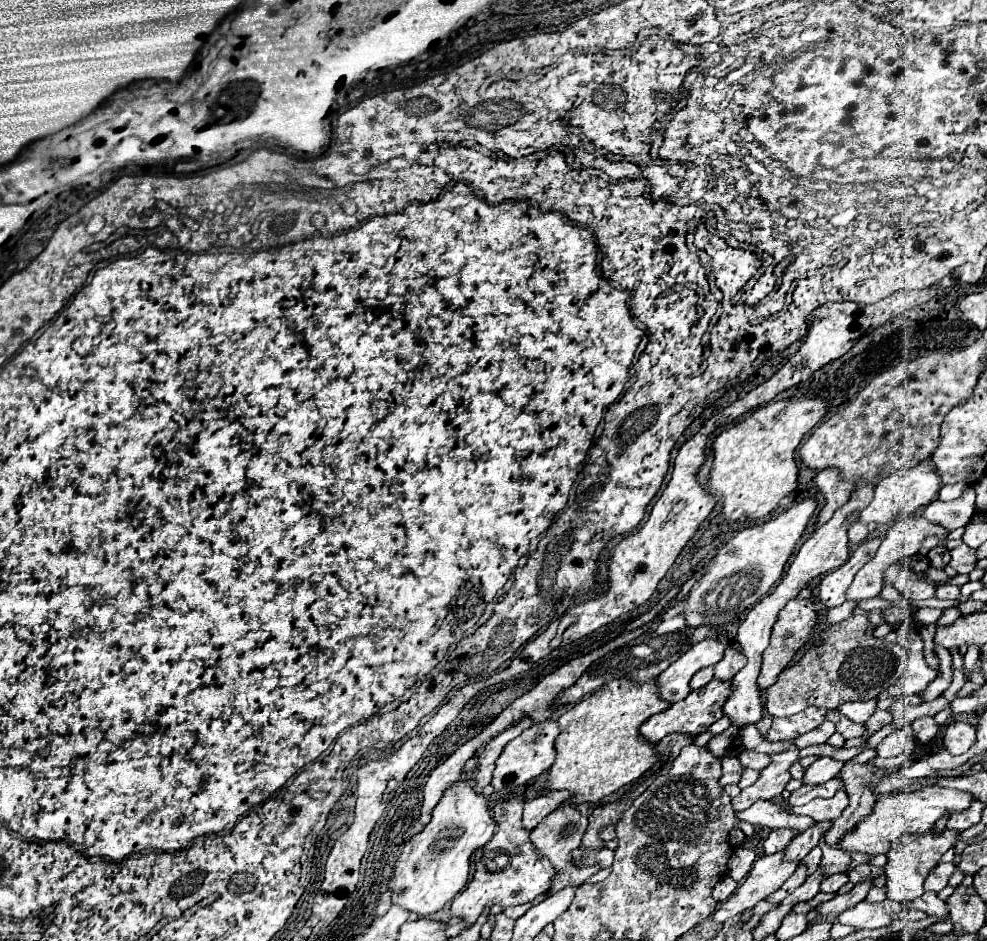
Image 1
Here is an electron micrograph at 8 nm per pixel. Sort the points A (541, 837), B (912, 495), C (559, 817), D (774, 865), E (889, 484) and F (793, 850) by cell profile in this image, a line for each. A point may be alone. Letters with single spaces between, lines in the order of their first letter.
A C
B E
D
F

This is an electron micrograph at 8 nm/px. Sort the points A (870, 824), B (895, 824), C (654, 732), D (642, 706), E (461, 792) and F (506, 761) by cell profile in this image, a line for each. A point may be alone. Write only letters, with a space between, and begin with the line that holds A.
A B
C
D
E
F

